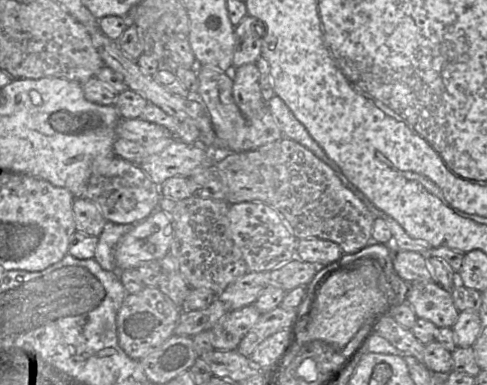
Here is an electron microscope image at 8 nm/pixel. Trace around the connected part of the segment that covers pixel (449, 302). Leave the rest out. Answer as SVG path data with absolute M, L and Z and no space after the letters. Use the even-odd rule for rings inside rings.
M436 281L411 282L409 284L406 302L413 308L417 318L429 320L438 328L452 328L460 312L454 305L451 290L444 289Z

